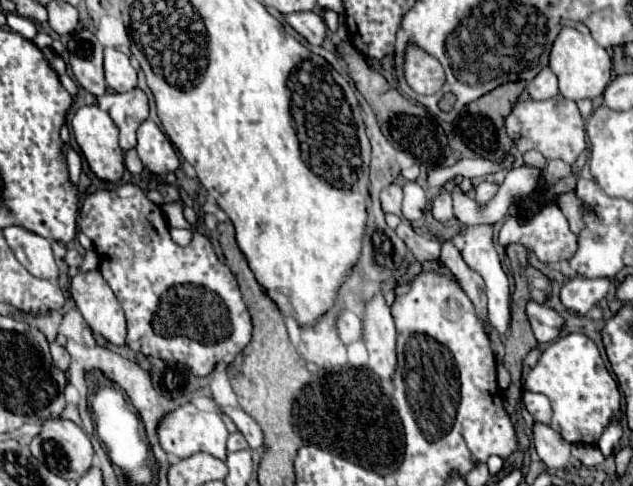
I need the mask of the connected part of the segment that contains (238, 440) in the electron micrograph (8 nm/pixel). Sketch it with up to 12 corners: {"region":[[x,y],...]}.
{"region":[[240,432],[230,434],[230,452],[246,450],[248,442]]}

